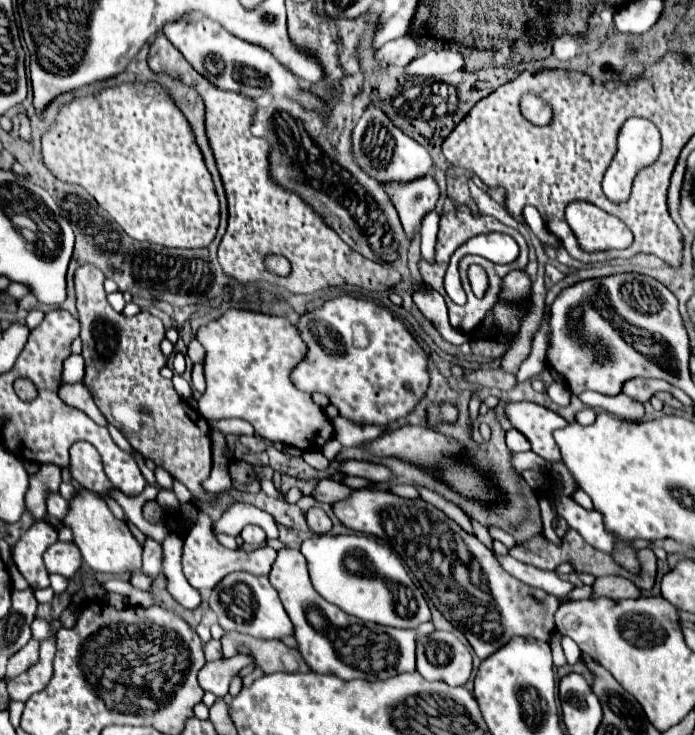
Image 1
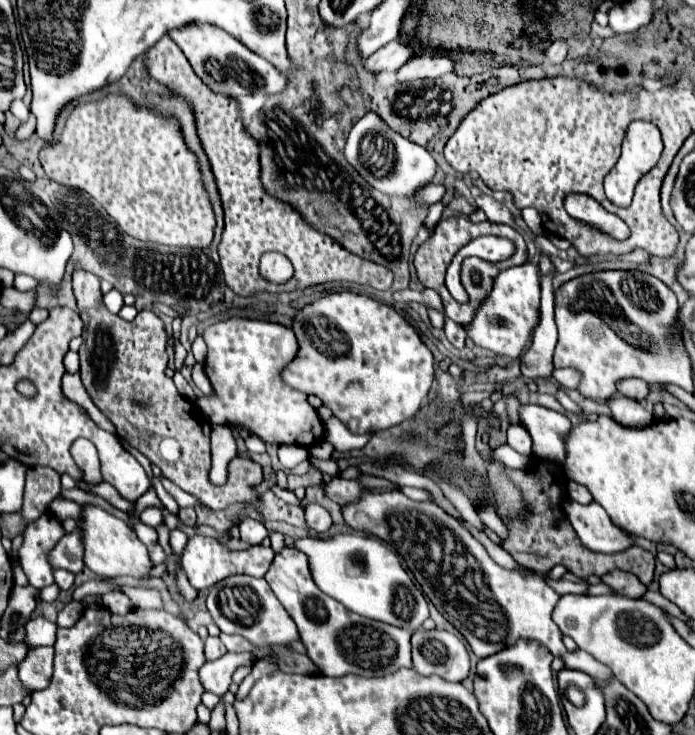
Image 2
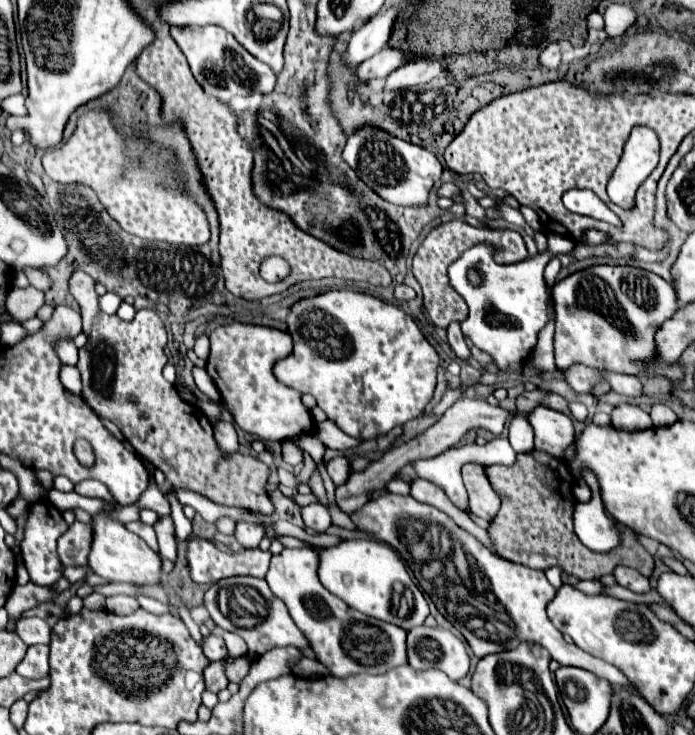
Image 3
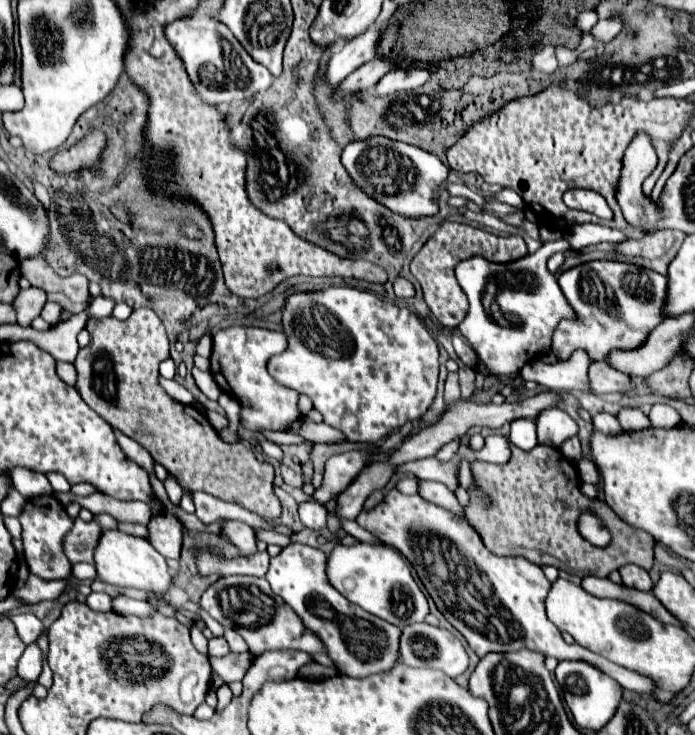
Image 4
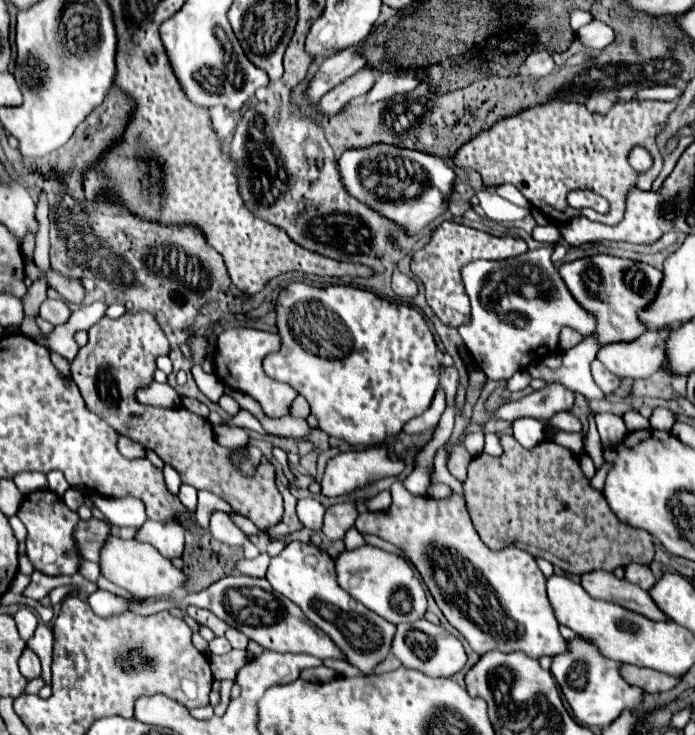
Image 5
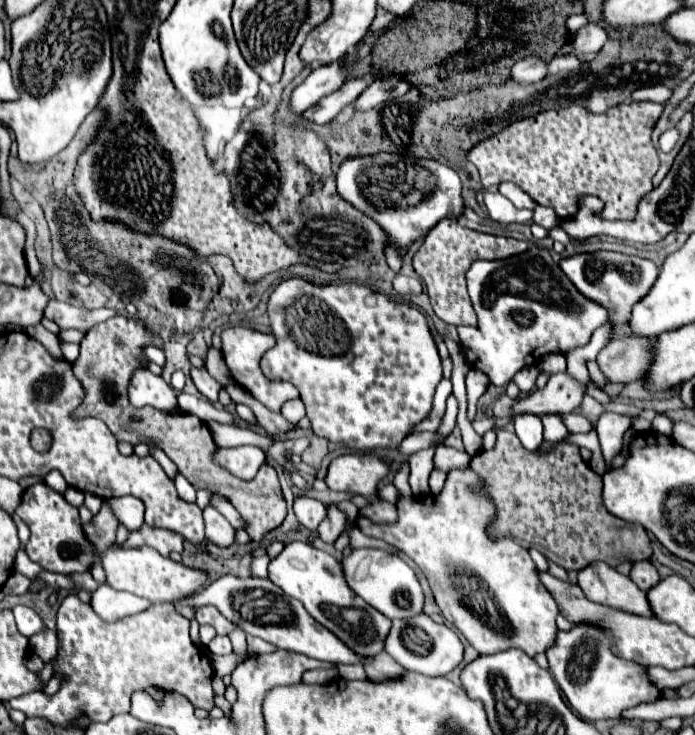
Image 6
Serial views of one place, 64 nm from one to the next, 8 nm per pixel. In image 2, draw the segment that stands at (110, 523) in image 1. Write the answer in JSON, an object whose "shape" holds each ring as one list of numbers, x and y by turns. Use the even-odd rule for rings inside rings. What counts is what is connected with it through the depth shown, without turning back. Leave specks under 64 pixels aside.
{"shape":[[86,504,82,512,82,532,84,532,84,564,98,576,104,578,120,578,120,576,134,576,146,578,154,568,148,548,138,540,134,530,120,518,108,514,106,510]]}

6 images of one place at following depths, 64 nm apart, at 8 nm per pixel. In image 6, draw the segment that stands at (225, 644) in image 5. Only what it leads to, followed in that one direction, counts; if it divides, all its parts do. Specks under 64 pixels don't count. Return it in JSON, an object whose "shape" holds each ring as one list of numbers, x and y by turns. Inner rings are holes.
{"shape":[[216,636,216,638,208,644,208,650,210,650,212,654,230,654,230,652,232,652,230,638,228,638,228,636]]}

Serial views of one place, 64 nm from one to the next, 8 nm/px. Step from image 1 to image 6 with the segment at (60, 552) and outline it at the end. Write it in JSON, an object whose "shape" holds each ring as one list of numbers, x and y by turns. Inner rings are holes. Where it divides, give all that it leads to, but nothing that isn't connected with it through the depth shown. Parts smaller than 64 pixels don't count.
{"shape":[[102,500,100,512,88,524,84,524,84,532,88,538,92,538,92,544,96,544,98,554,102,554,102,548,108,548,114,542,118,526,120,522,114,516,112,508,108,506,106,500]]}

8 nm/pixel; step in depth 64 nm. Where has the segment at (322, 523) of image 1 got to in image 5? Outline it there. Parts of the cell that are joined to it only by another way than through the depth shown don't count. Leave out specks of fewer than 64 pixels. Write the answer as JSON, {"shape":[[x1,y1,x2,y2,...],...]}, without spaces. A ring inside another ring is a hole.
{"shape":[[302,498,302,500,298,500,296,512,298,512,300,522,302,522,306,528,310,528,310,530,314,530,314,532,318,532,318,530,322,528,324,506,322,506,316,498]]}

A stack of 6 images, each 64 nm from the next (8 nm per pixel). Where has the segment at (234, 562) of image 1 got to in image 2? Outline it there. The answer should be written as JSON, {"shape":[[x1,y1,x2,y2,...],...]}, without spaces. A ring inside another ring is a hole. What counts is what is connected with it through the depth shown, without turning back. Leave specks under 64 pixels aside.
{"shape":[[190,536,186,548,184,548,184,554,182,554,182,570,186,574,186,578,190,580,190,584,196,588,196,590,204,590,204,588,210,588,214,586,216,582,228,578,228,576,234,576,234,574,250,574,250,576,256,576,256,578,262,578,268,568,270,568,270,562,274,558,274,552,272,548,264,548,264,546,252,546,244,552,228,552,226,548,222,548,218,544,218,540,214,538,206,538,206,536]]}

